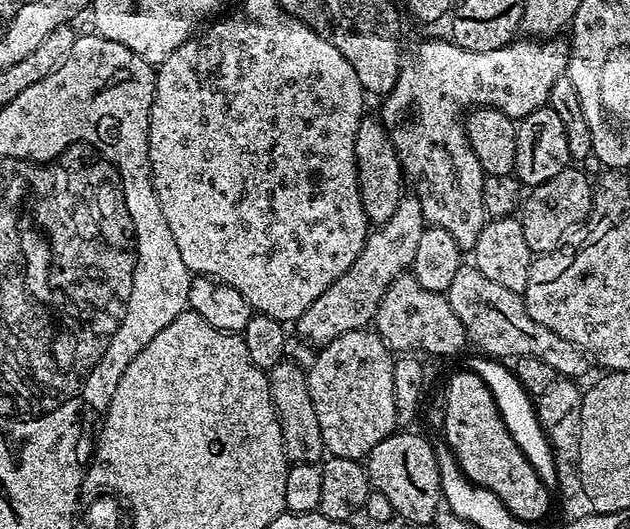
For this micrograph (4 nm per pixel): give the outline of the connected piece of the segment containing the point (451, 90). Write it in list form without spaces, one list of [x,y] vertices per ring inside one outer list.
[[[446,37],[430,39],[419,45],[411,63],[406,61],[401,64],[396,85],[381,100],[380,120],[390,132],[403,176],[414,182],[413,194],[417,196],[429,226],[448,229],[462,248],[473,249],[488,222],[484,209],[487,174],[482,170],[480,161],[476,161],[476,153],[466,137],[464,116],[471,109],[491,107],[510,119],[520,121],[525,115],[531,115],[549,104],[552,87],[561,75],[567,74],[569,65],[570,49],[567,40],[562,37],[522,37],[507,43],[505,47],[488,51],[464,49]]]

